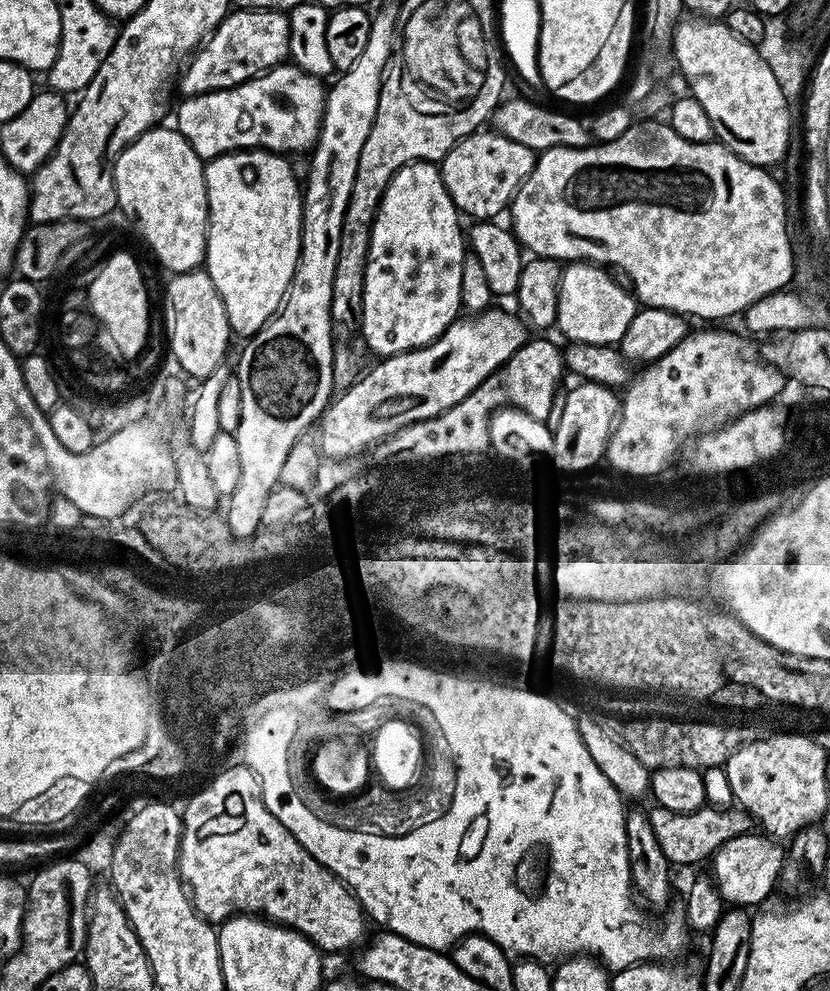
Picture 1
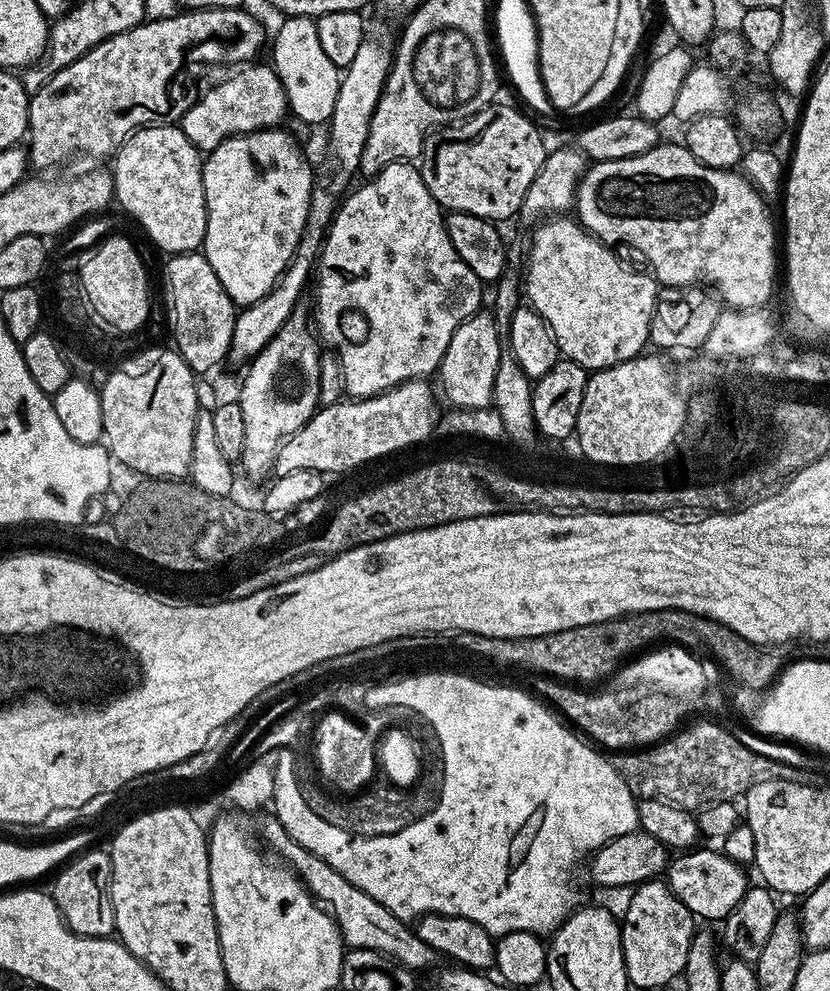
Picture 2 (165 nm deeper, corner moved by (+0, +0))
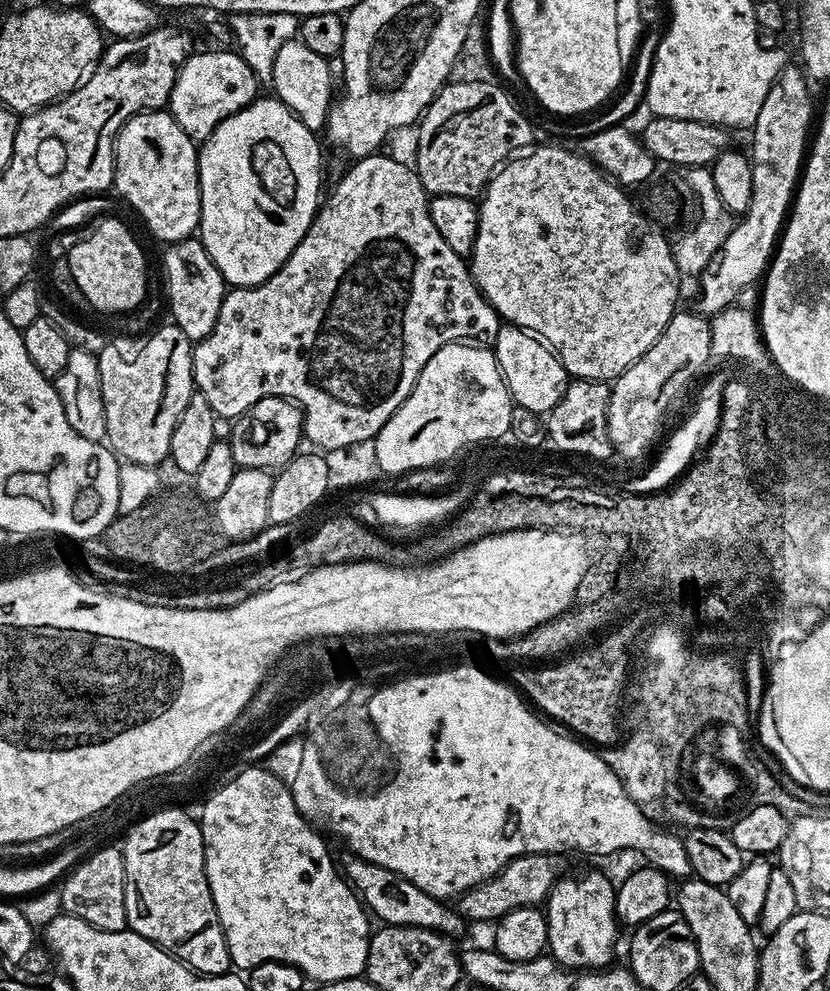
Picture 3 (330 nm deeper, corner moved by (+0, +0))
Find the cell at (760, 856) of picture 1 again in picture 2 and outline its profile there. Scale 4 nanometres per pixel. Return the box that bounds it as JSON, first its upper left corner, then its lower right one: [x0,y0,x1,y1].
[666,847,750,922]

